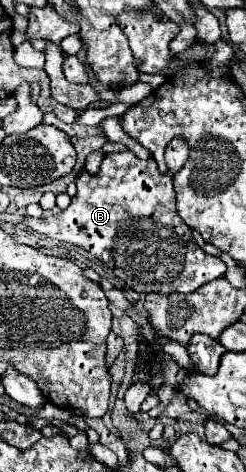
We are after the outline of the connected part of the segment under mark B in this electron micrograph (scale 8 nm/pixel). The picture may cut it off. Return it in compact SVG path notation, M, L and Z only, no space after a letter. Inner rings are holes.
M131 151L111 153L103 159L101 169L97 175L83 173L75 179L77 195L71 199L71 205L65 211L55 215L45 215L39 219L25 219L25 223L33 229L43 233L45 237L59 239L81 247L101 259L115 277L123 279L125 285L141 295L147 293L191 293L197 287L219 279L225 275L227 267L219 257L207 255L203 249L195 247L191 229L185 227L181 217L175 211L175 191L173 191L173 173L161 173L157 169L155 159L139 159Z

